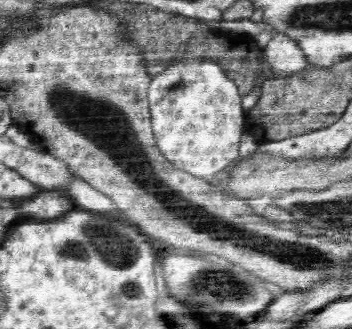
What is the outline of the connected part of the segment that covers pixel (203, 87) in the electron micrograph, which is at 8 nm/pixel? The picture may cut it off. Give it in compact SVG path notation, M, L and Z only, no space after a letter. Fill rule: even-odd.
M183 56L168 69L157 75L148 88L148 103L154 138L159 151L166 156L175 168L186 171L197 178L211 180L231 162L239 160L239 143L244 131L244 116L241 106L242 95L235 81L227 77L224 67L218 61Z

